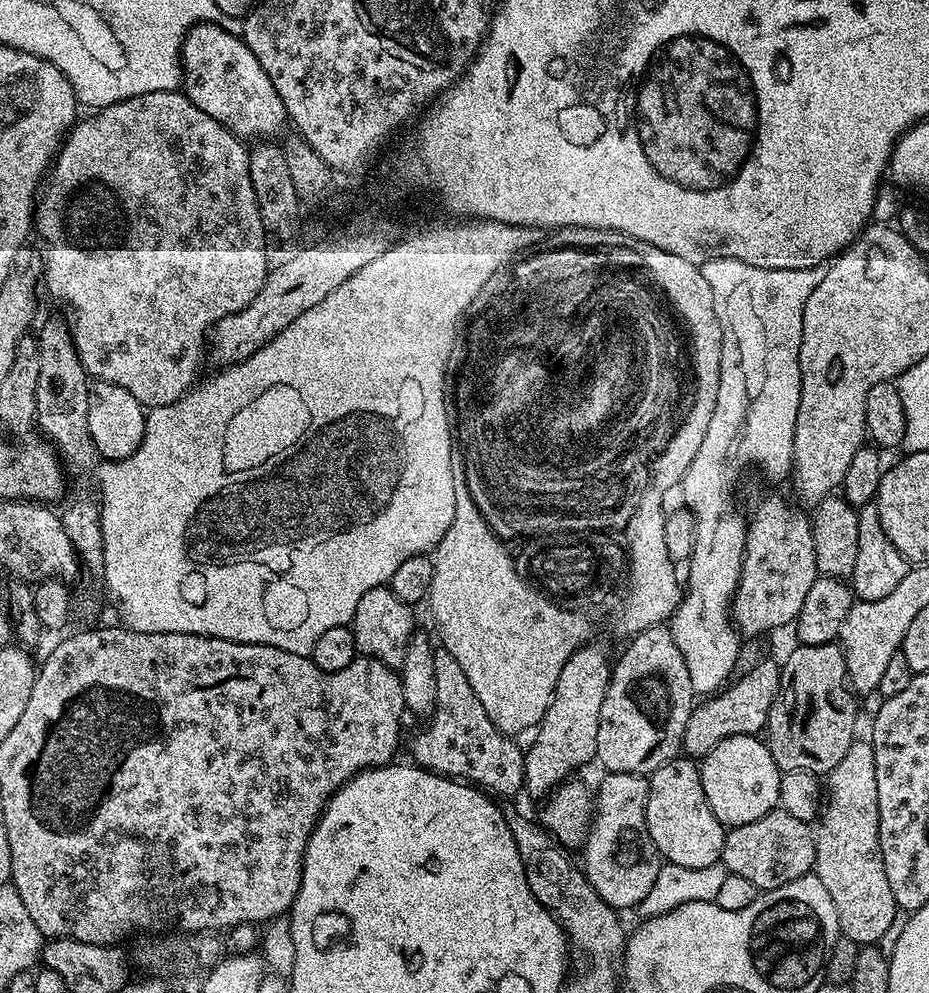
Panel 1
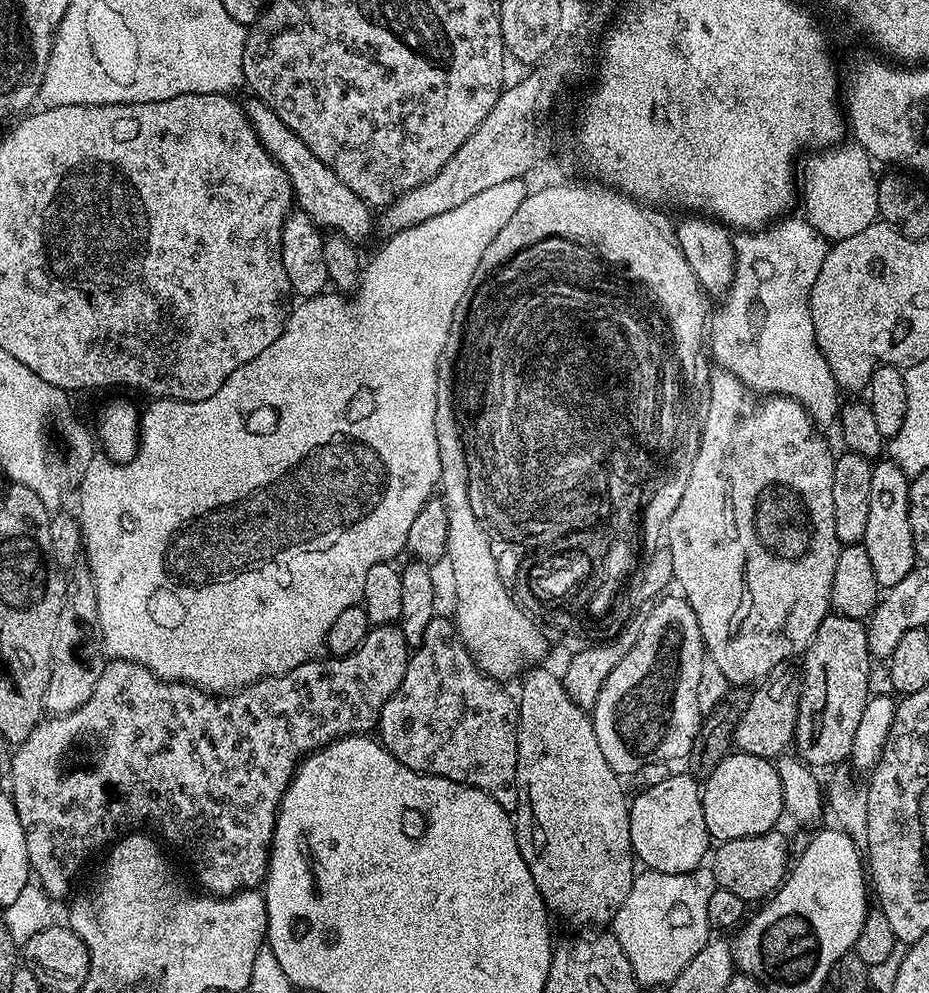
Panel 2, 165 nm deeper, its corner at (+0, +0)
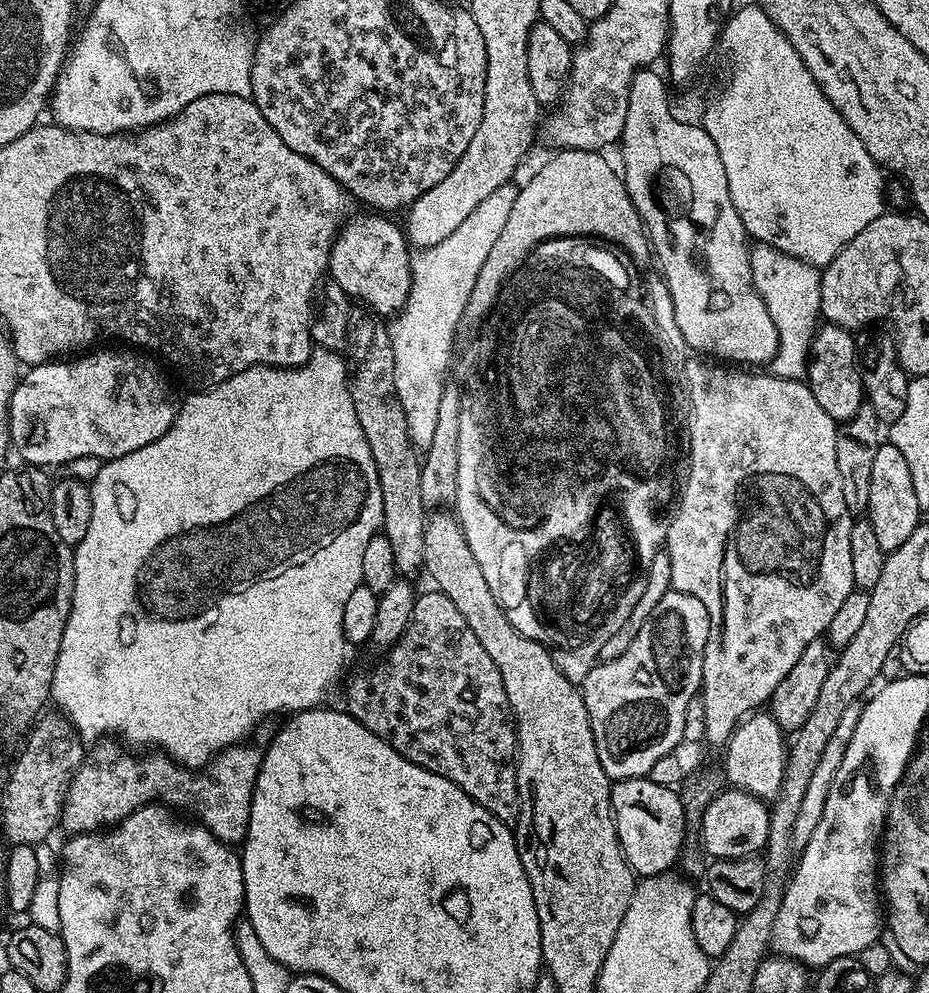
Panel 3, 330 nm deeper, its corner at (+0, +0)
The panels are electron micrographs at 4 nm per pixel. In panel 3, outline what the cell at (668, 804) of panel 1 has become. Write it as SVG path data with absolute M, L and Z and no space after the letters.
M643 776L617 780L612 786L612 816L616 820L616 833L624 857L628 859L628 865L632 867L637 877L662 876L677 867L684 844L684 820L683 804L680 801L680 793L675 787L658 786L658 782Z

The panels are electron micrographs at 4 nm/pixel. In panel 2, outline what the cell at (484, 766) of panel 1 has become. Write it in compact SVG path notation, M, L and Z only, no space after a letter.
M437 614L426 626L422 642L415 645L408 657L406 674L402 686L382 706L378 739L402 766L423 776L441 776L450 782L465 784L482 790L498 802L509 814L515 813L520 801L520 786L516 782L516 763L518 762L518 704L507 692L501 681L487 676L476 665L476 660L466 650L466 646L456 635L456 626L444 614Z

